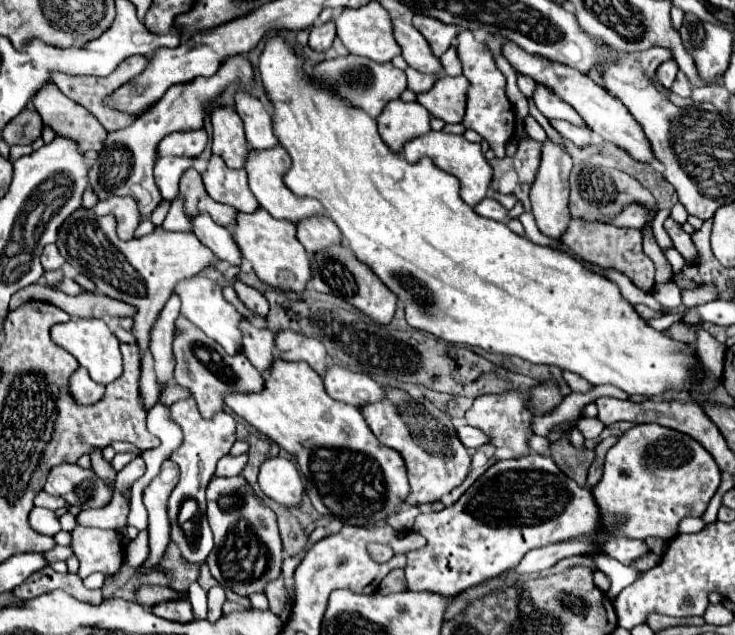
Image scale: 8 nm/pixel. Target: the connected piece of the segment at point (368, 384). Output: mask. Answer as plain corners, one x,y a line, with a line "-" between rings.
328,365
322,381
326,393
332,399
354,407
362,407
366,403
376,403
378,399
384,399
384,391
376,381
372,381
364,373
354,373
340,365

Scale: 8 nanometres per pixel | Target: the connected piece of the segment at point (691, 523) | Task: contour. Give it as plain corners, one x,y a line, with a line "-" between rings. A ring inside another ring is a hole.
686,517
680,522
678,533
696,533
701,531
706,525
707,523
701,517

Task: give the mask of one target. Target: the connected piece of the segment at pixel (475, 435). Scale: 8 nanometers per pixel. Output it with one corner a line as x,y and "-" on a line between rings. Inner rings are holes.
460,425
456,431
458,431
458,437
462,437
462,443
468,449
478,449
478,447
482,447
482,445
486,445
490,441
488,435
482,435
480,429
470,427
470,425

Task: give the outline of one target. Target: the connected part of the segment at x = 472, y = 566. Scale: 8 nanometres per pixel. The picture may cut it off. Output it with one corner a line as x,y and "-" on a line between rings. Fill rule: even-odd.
530,453
510,461
496,461
454,505
438,513
420,513
412,529
424,535
428,543
418,551
406,553
406,589
430,591
442,597
454,597
468,587
514,569
522,557
536,547
558,543
574,535
600,535
598,507
590,489
580,487
570,477
562,475
550,457
540,453

